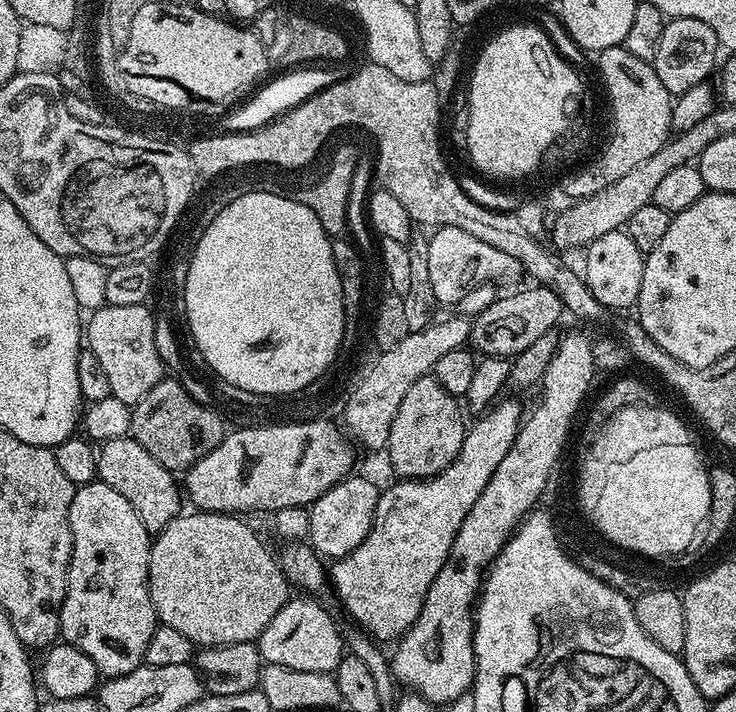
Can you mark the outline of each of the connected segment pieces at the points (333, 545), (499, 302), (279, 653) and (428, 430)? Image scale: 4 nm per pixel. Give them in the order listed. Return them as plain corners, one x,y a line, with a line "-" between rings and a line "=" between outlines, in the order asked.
350,474
342,482
330,486
330,490
326,490
326,494
318,497
308,508
310,518
308,540
321,557
339,558
350,554
358,546
362,546
366,534
370,534
381,489
376,488
374,481
356,475
=
531,287
524,288
521,292
512,292
509,296
501,295
472,320
470,344
481,357
514,358
519,352
526,350
526,346
531,346
535,340
542,338
542,334
557,327
555,324
559,322
560,316
565,315
564,303
558,298
558,294
554,294
554,290
=
304,594
296,595
286,601
282,610
270,618
270,626
262,630
258,641
260,659
264,664
286,666
290,670
335,673
346,655
342,628
336,625
335,618
322,605
312,601
315,599
=
429,374
418,378
410,390
402,397
402,403
390,422
386,455
392,463
397,477
406,480
425,480
427,476
436,476
462,450
466,424
460,417
457,397
452,396
436,381
435,375

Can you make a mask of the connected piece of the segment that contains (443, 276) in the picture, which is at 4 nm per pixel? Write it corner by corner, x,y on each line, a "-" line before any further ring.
458,226
437,228
427,237
428,265
430,266
430,286
434,290
437,305
459,305
460,299
470,290
481,286
501,286
512,284
519,276
525,275
524,267
518,258
510,258
503,250
494,250
487,242
466,234
466,230
458,230

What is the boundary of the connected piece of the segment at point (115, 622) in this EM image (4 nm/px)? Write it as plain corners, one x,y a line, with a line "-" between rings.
99,478
77,487
70,502
70,530
72,531
72,557
68,567
68,585
66,598
60,611
60,636
63,643
72,644
90,662
94,662
101,677
111,678
130,674
130,670
144,663
146,646
158,627
156,611
148,589
148,555
152,549
152,540
138,518
138,510
114,490
106,486

